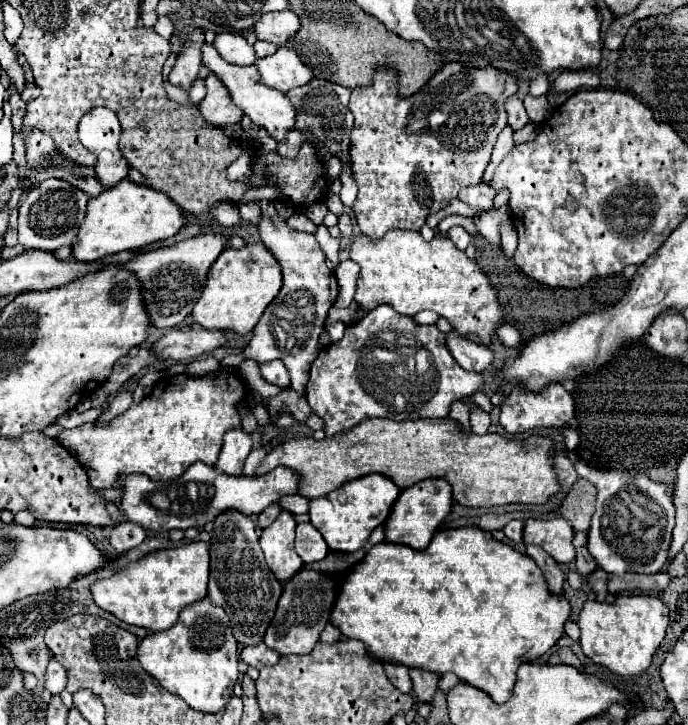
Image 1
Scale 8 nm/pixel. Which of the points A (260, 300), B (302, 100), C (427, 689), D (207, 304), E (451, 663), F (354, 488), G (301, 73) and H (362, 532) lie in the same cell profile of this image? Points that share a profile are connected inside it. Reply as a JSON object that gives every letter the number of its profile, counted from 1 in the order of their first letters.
{"A":1,"B":2,"C":3,"D":1,"E":4,"F":5,"G":6,"H":5}

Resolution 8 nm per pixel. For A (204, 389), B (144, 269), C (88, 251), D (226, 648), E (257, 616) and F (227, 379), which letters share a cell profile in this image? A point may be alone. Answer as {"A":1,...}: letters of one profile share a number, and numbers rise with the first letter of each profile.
{"A":1,"B":2,"C":3,"D":4,"E":5,"F":1}

